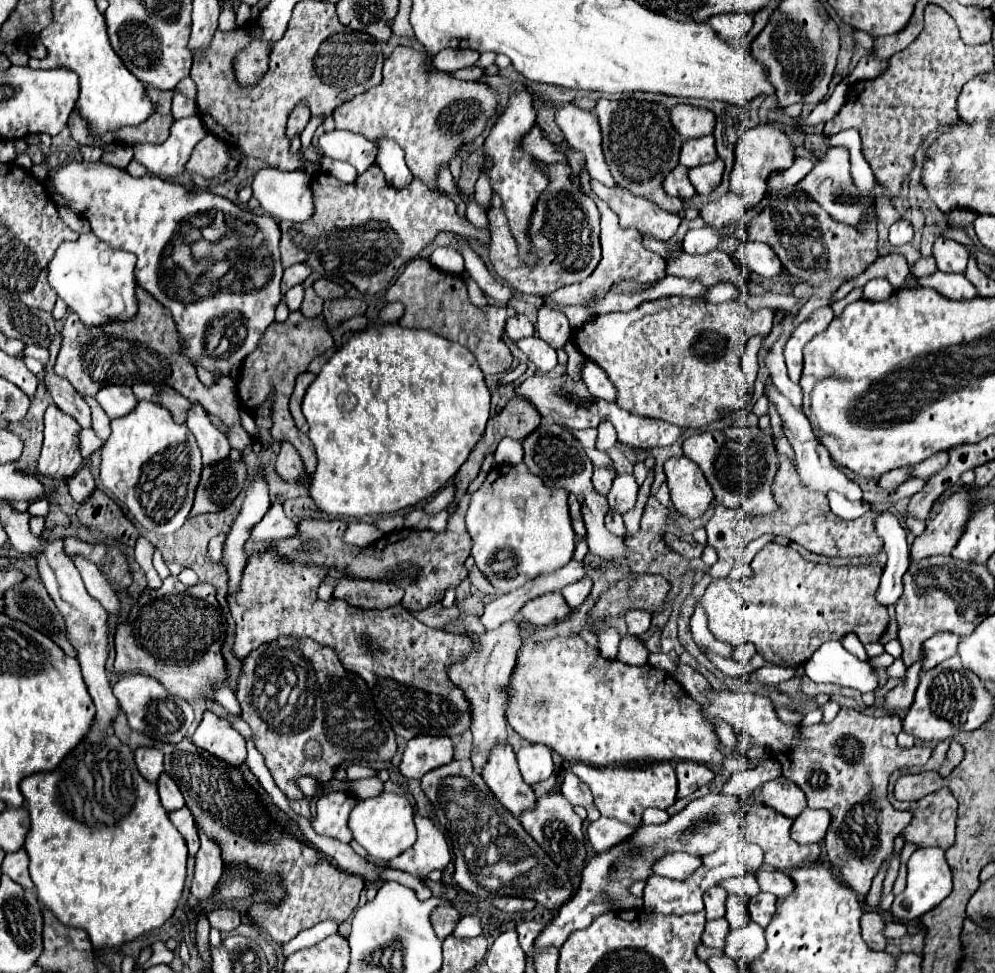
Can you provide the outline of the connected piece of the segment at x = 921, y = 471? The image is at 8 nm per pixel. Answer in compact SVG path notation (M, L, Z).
M945 451L937 453L937 455L931 455L929 459L925 459L923 463L917 463L913 469L911 469L911 475L913 477L931 477L935 475L937 471L941 471L945 467L945 463L949 463L949 455Z

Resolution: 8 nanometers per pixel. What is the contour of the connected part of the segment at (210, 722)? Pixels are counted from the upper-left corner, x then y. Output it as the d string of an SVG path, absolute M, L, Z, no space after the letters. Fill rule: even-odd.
M211 711L203 713L203 721L199 723L191 741L233 767L239 767L247 757L245 739L231 727L227 719L217 717Z

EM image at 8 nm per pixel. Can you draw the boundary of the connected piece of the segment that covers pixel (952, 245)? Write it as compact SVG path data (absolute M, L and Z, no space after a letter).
M939 237L933 245L933 257L937 261L937 269L949 271L949 273L965 273L969 251L965 245L953 239Z

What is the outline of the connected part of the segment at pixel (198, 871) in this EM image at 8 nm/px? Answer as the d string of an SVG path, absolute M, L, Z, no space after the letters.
M201 835L201 849L195 855L195 877L191 895L205 905L211 899L221 875L223 875L221 849L217 847L217 843L209 841L207 835Z

